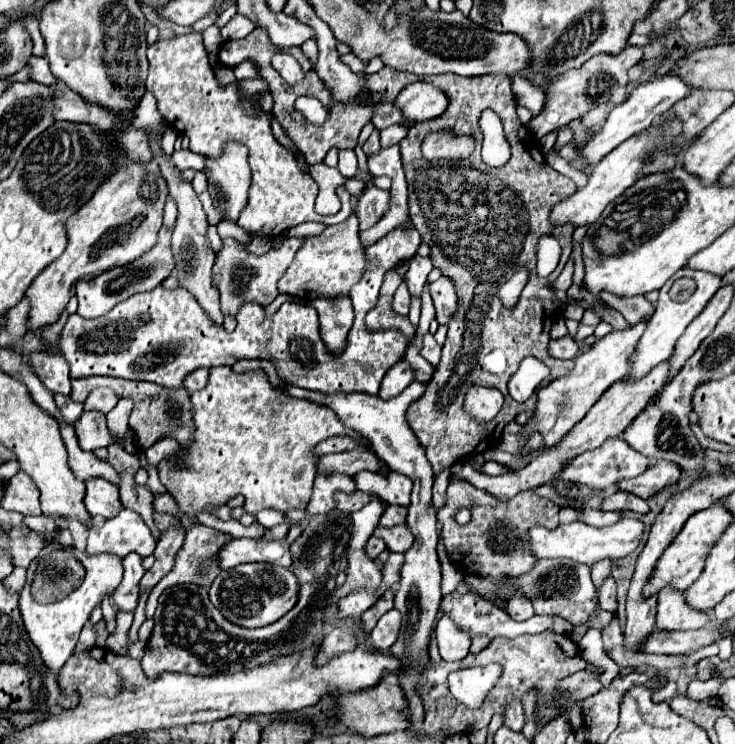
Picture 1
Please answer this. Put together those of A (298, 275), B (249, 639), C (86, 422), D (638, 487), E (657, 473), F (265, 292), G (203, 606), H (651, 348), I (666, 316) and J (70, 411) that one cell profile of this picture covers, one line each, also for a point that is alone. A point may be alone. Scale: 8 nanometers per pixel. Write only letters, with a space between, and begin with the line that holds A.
A
B G
C
D E
F
H I
J

